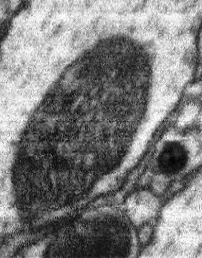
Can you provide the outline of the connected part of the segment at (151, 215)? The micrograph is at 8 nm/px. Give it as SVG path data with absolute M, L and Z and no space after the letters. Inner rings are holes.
M149 187L136 189L127 197L125 203L125 209L139 227L153 221L157 222L166 205L165 199Z

